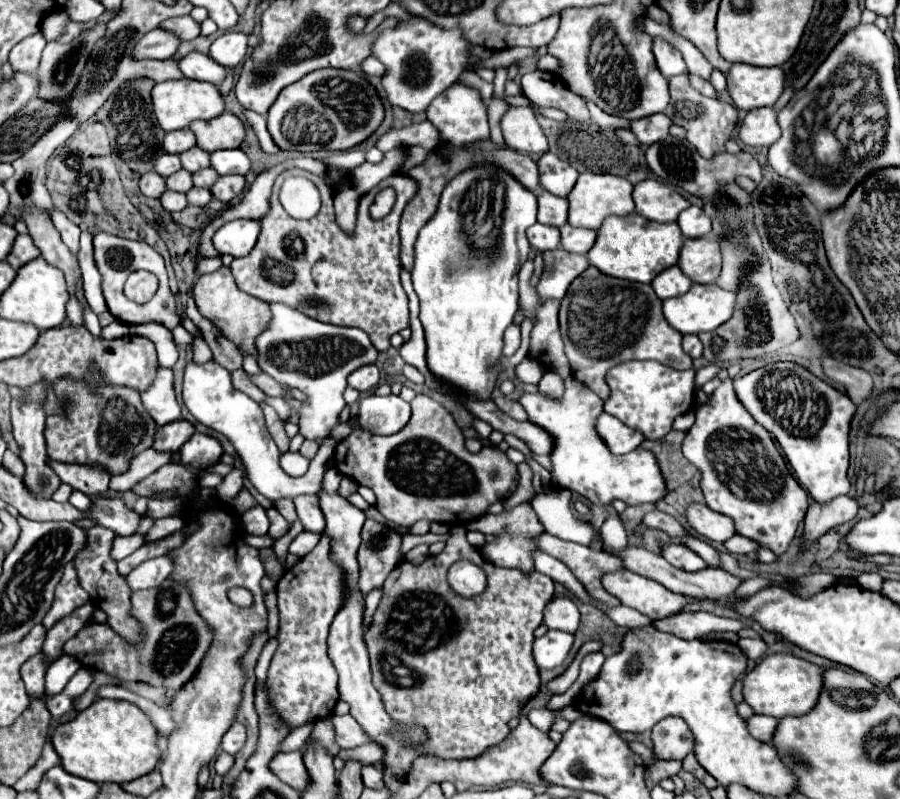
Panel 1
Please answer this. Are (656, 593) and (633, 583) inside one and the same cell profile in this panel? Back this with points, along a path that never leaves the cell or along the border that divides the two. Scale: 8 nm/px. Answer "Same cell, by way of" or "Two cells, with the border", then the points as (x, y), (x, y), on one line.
Same cell, by way of (645, 591)

